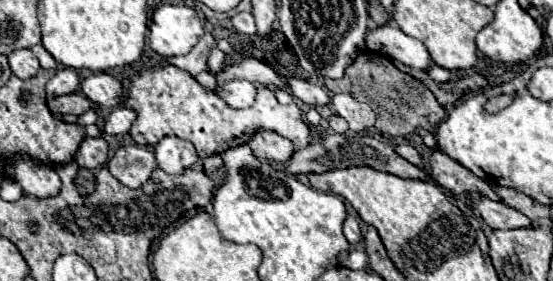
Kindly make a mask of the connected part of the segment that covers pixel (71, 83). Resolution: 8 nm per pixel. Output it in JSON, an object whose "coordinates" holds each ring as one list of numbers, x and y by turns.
{"coordinates":[[60,68,56,76,50,78,50,82,46,84,46,100,50,102,56,96,64,96,64,94,72,94,76,92,80,86,80,74,72,68]]}

